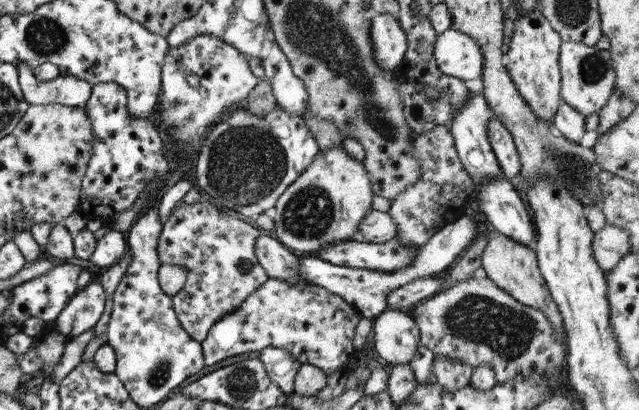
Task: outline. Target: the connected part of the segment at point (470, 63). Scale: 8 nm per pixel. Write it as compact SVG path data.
M455 29L437 34L434 57L442 73L457 77L463 82L481 79L483 55L478 43Z

